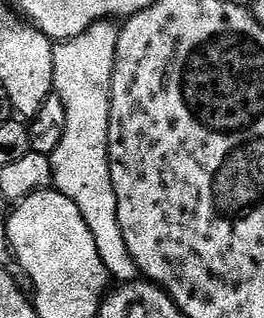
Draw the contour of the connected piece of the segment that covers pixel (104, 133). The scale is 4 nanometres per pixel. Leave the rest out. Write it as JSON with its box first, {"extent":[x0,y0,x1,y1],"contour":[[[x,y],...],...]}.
{"extent":[50,19,138,283],"contour":[[[105,19],[95,21],[82,35],[61,41],[53,48],[52,88],[62,103],[66,103],[66,135],[62,135],[62,143],[58,143],[50,156],[52,185],[56,192],[66,195],[66,199],[73,201],[78,211],[82,211],[82,219],[86,219],[86,227],[90,227],[94,243],[98,243],[105,267],[117,282],[123,283],[137,280],[138,270],[122,235],[108,158],[112,72],[119,38],[117,26]]]}

